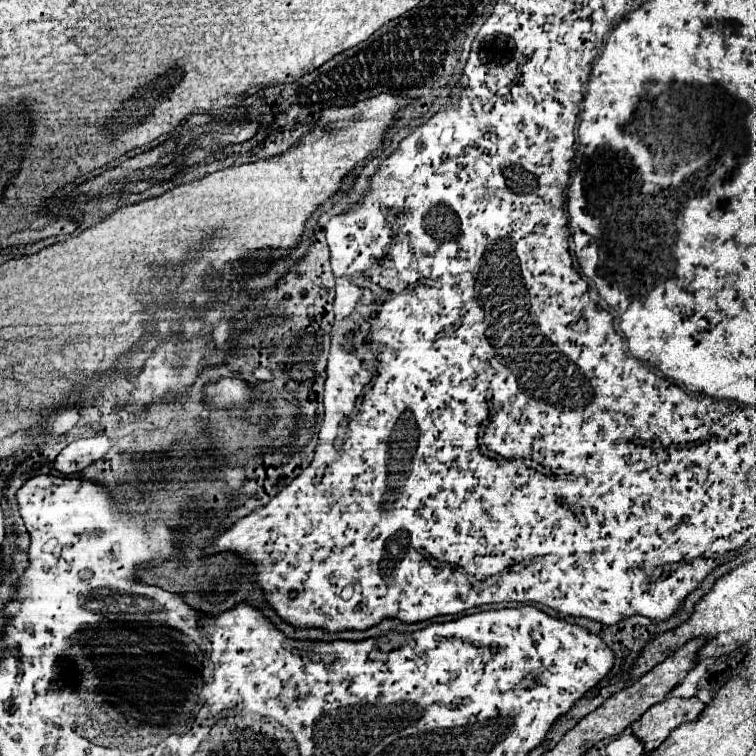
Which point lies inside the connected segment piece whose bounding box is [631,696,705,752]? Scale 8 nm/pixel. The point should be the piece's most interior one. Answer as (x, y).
(655, 725)

